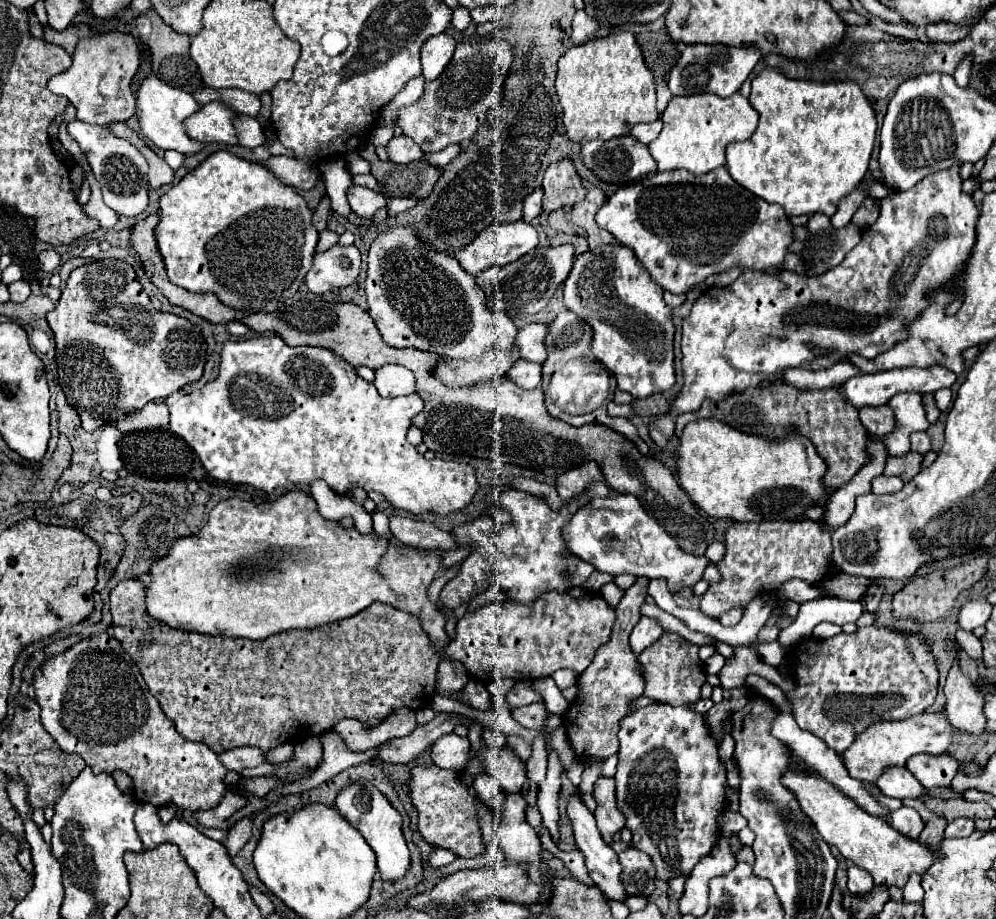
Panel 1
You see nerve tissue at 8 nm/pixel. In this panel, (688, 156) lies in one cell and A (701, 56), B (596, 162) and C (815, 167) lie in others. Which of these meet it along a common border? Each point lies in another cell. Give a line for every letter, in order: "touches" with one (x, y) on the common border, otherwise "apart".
A: touches (706, 92)
B: touches (652, 156)
C: touches (746, 138)

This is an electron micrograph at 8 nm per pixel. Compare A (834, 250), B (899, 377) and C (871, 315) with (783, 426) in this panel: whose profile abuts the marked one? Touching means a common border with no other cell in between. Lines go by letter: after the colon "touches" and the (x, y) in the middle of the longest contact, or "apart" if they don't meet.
A: apart
B: touches (845, 398)
C: touches (726, 396)

